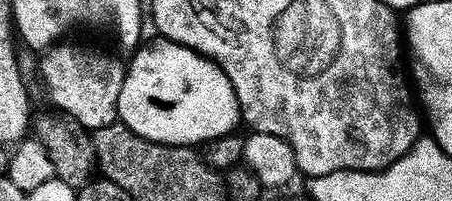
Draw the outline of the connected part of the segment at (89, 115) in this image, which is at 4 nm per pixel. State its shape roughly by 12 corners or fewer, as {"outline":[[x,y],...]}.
{"outline":[[60,41],[37,63],[60,112],[118,120],[126,66]]}

